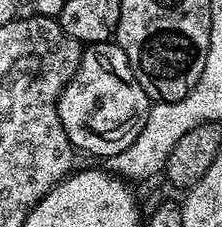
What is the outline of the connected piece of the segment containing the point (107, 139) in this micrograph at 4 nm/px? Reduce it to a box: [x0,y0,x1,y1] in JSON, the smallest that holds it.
[57,40,150,159]

